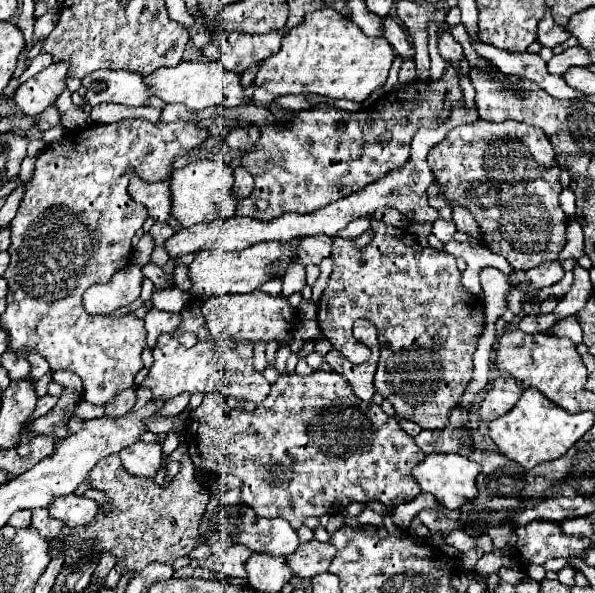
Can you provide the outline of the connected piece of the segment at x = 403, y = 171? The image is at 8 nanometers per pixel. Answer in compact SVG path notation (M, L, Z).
M443 127L439 129L419 129L411 141L411 157L409 161L401 167L395 169L391 173L387 173L383 179L379 179L377 183L367 185L363 191L353 193L349 197L343 197L323 209L319 209L317 213L309 213L309 215L299 215L299 213L285 213L279 219L273 221L259 221L253 217L231 217L227 221L213 221L213 223L203 223L203 225L195 225L191 229L181 229L177 231L167 243L165 249L169 253L169 257L179 259L183 255L189 253L199 253L203 249L225 249L225 251L239 251L243 247L251 247L255 243L261 241L291 241L295 237L301 235L335 235L339 229L343 229L345 225L349 225L351 221L365 217L369 213L373 213L377 207L389 205L395 207L397 211L401 211L409 221L413 223L433 223L439 215L433 207L427 205L427 187L435 181L431 167L427 165L427 153L433 145L437 145L439 141L443 141L443 137L447 137L447 131Z

